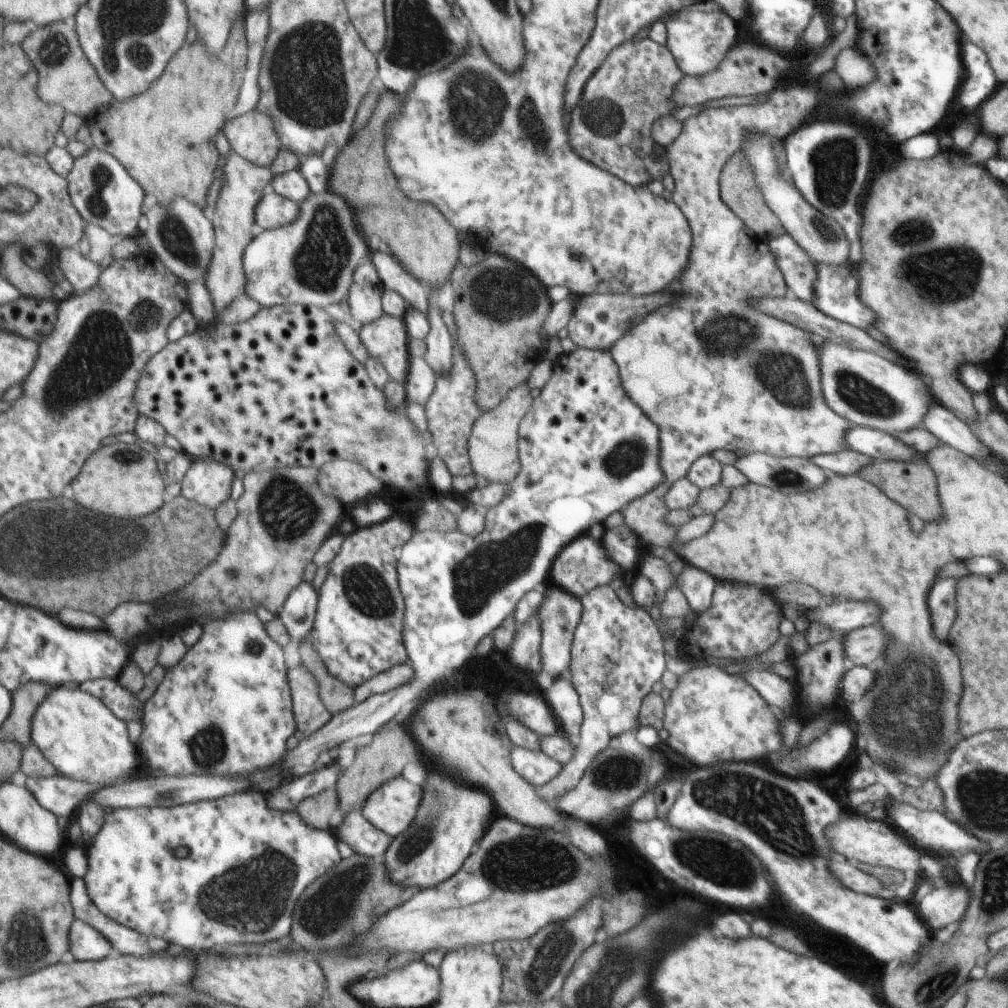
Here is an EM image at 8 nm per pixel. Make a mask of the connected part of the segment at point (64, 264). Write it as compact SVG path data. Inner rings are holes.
M78 248L61 249L59 262L60 268L63 269L65 276L74 286L71 294L76 295L87 293L90 289L93 289L106 271L98 262L83 256Z

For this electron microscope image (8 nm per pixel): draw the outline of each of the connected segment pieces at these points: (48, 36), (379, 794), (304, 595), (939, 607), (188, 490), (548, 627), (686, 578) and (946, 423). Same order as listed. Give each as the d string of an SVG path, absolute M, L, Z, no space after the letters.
M66 21L47 27L36 27L22 45L41 74L39 95L44 102L63 106L68 113L76 113L87 119L95 115L101 106L116 99L96 65L86 54L79 30Z
M398 775L368 795L361 813L390 838L398 837L414 824L422 795L420 786Z
M302 581L290 594L288 604L278 615L286 623L293 640L302 644L314 630L321 591L310 581Z
M940 579L932 587L932 596L928 597L931 613L931 623L935 636L942 642L947 642L951 625L955 621L957 606L956 583L959 579Z
M210 457L194 458L192 468L182 483L182 494L202 506L220 508L232 498L233 486L239 476L228 463Z
M552 582L546 585L543 592L545 599L540 604L536 616L538 616L541 624L541 661L543 668L540 681L545 685L546 678L548 678L549 683L556 677L563 676L564 672L569 668L571 644L583 613L583 606L579 598L568 594L560 587L556 587Z
M685 563L677 576L677 587L682 591L694 614L710 606L716 578L702 569Z
M941 402L931 407L925 415L926 430L934 433L941 442L955 447L962 454L976 459L984 454L984 443L976 438L976 434L970 430L970 426L960 420L951 410L948 410Z

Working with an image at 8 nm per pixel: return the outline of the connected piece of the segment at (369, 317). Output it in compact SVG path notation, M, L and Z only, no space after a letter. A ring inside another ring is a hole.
M371 259L356 269L354 281L349 298L351 314L363 325L378 320L384 313L381 307L384 286Z

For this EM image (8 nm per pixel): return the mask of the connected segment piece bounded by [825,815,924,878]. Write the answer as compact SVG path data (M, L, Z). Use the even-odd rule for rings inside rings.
M858 815L856 820L844 819L838 825L829 825L825 835L831 842L831 850L835 856L844 854L844 858L856 858L858 862L864 862L864 864L896 868L905 874L910 873L912 878L916 876L916 872L920 872L920 858L924 856L924 852L910 846L882 820L866 820L865 816Z

